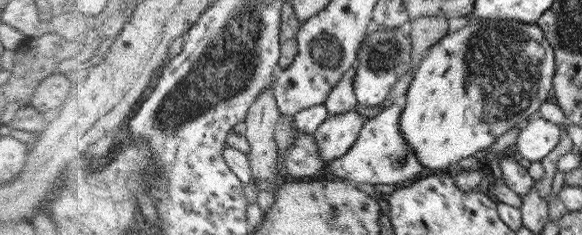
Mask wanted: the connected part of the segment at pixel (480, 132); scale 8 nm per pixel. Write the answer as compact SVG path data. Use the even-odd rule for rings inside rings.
M469 17L467 25L450 32L430 48L430 53L419 63L402 99L404 110L400 116L400 130L407 145L414 150L417 160L437 172L447 172L459 160L478 156L495 140L527 116L531 116L543 100L547 100L553 88L554 47L544 30L536 23L525 24L515 20L474 20Z

